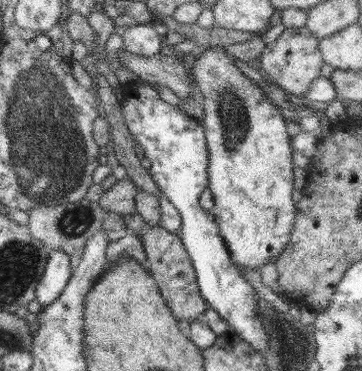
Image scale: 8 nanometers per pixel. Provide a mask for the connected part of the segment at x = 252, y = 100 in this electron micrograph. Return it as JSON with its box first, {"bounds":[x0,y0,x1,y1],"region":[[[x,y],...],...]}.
{"bounds":[188,45,297,269],"region":[[[222,45],[214,46],[214,48],[210,48],[210,50],[206,50],[202,56],[197,56],[194,58],[196,62],[194,62],[194,67],[188,69],[188,73],[194,77],[194,81],[198,84],[199,91],[202,93],[202,108],[204,109],[204,117],[202,121],[202,125],[205,127],[205,138],[207,141],[207,148],[209,156],[208,158],[208,167],[207,172],[209,175],[208,178],[208,189],[211,191],[213,197],[213,208],[211,209],[211,214],[214,216],[215,222],[219,227],[219,234],[224,239],[226,243],[226,248],[230,252],[231,260],[235,266],[244,266],[250,267],[250,269],[260,269],[263,263],[268,261],[275,260],[280,253],[282,253],[282,249],[286,248],[286,244],[288,244],[288,240],[290,240],[290,234],[294,225],[294,218],[296,213],[296,198],[297,194],[294,190],[294,182],[293,182],[293,171],[292,168],[295,164],[292,162],[292,152],[293,148],[291,145],[291,138],[288,135],[288,124],[286,124],[286,120],[284,120],[284,116],[282,116],[279,109],[281,107],[274,106],[270,100],[268,100],[264,92],[256,84],[254,80],[244,76],[236,64],[234,64],[234,57],[229,55],[225,50],[225,47]]]}

